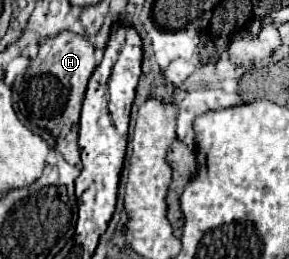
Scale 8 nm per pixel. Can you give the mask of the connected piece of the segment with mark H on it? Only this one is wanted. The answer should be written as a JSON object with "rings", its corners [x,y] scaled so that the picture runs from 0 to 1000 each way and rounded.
{"rings":[[[228,120],[194,135],[187,151],[159,151],[138,174],[131,212],[111,228],[97,274],[83,282],[83,313],[62,359],[76,367],[76,390],[90,405],[97,459],[118,483],[180,514],[180,529],[194,537],[194,575],[249,637],[277,629],[270,459],[298,367],[298,328],[325,266],[332,266],[325,181],[291,143]]]}

